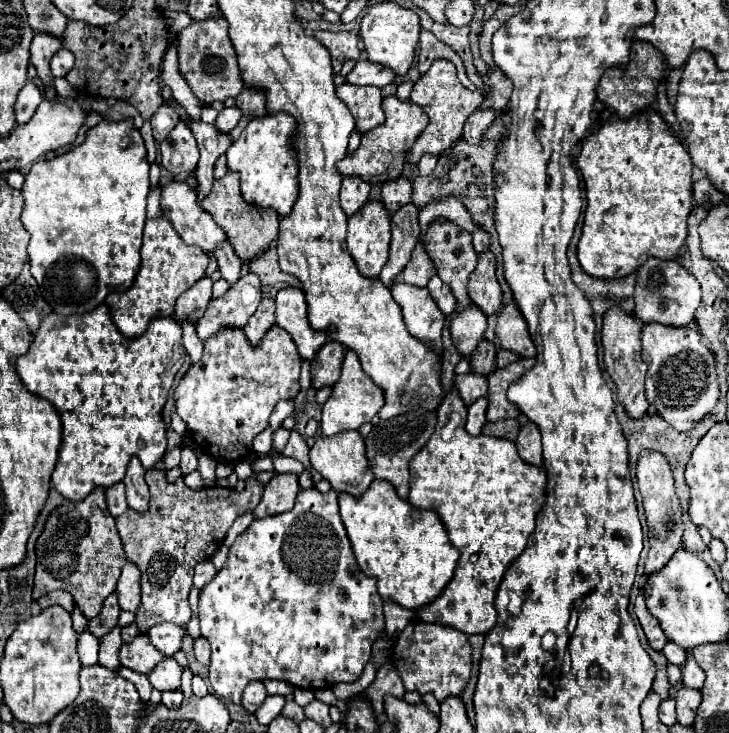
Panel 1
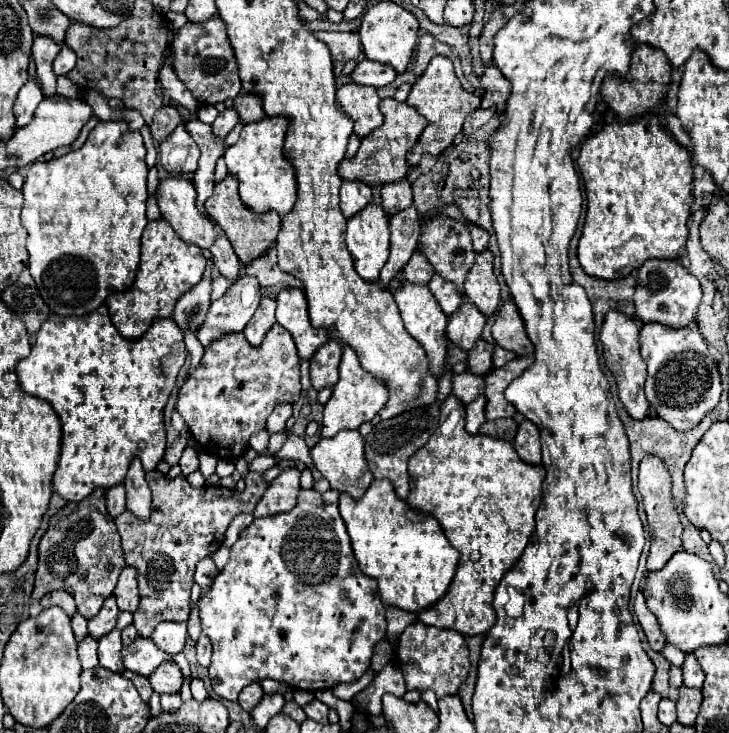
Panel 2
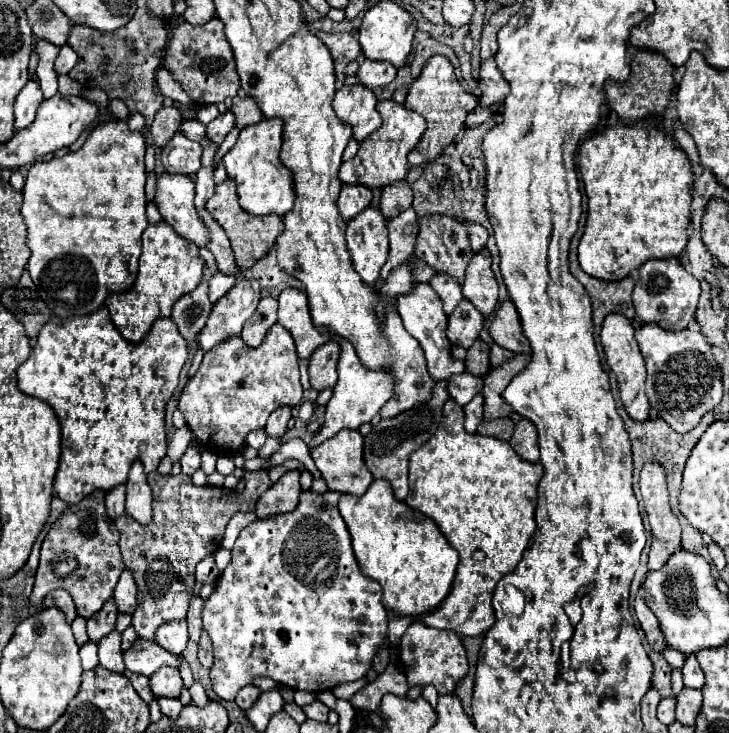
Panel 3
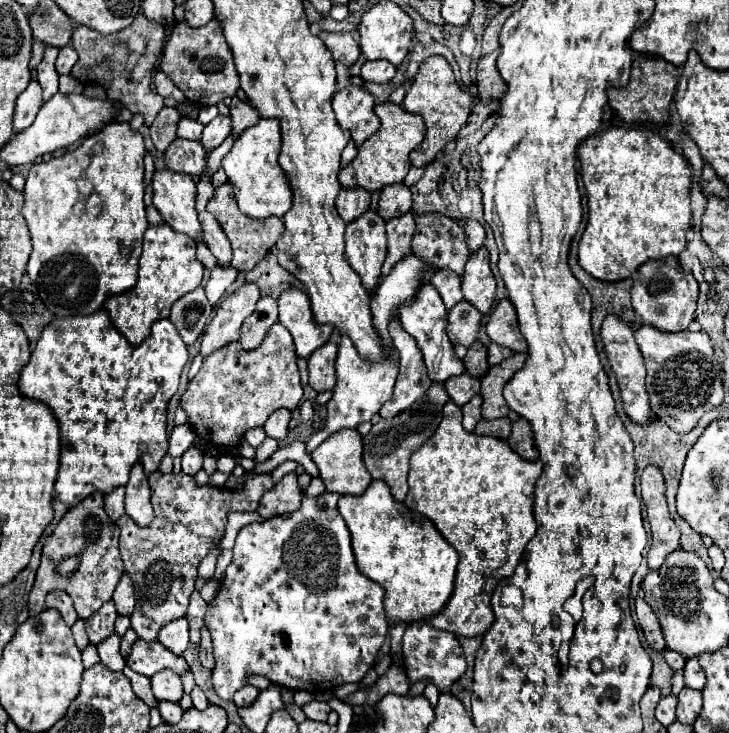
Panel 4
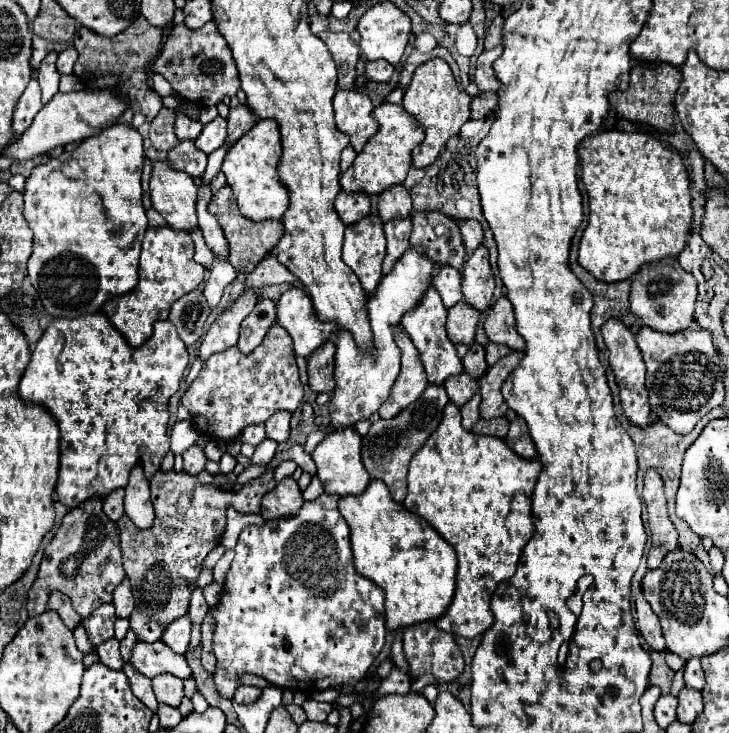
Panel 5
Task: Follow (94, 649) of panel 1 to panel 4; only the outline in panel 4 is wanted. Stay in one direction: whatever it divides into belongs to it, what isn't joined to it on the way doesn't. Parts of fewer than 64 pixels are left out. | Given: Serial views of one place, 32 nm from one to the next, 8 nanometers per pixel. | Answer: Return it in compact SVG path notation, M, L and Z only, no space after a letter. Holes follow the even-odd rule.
M89 644L82 651L82 663L85 669L89 669L100 662L96 645Z

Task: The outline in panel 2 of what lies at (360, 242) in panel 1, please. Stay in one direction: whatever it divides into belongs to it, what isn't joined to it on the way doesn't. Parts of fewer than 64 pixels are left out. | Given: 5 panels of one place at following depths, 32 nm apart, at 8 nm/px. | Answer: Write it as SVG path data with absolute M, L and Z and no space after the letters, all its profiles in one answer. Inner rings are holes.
M368 204L348 220L346 246L352 254L356 272L364 280L378 280L382 266L388 260L390 224L378 204Z

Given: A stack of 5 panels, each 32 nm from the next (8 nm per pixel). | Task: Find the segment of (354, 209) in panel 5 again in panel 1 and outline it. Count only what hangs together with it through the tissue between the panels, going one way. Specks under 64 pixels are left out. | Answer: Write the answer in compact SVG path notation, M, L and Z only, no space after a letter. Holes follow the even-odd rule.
M344 176L342 188L340 188L340 204L342 210L352 216L362 208L362 204L368 200L370 184L360 180L360 176Z

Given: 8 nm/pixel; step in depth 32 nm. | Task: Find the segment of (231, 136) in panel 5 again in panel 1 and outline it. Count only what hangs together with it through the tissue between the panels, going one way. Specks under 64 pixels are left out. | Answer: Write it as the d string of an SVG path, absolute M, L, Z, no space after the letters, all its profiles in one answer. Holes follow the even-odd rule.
M244 88L236 96L236 106L242 108L244 114L254 114L254 116L264 116L266 114L266 92L260 88Z

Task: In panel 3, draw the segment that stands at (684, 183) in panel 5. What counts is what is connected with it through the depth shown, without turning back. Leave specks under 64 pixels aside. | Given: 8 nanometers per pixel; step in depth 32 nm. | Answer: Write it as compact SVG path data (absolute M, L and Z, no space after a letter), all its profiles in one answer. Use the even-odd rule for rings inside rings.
M644 118L632 126L610 126L586 138L578 150L578 168L588 196L588 216L578 246L580 268L600 280L622 280L650 258L678 258L688 242L692 164L686 152L656 128L654 118Z

